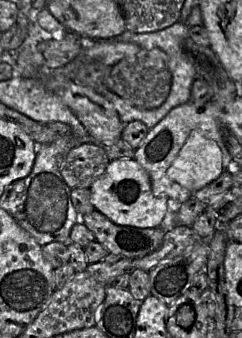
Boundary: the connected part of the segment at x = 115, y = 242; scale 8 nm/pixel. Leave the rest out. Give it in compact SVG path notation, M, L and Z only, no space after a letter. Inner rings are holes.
M96 210L80 216L80 221L108 253L130 259L142 258L157 250L165 235L160 228L144 229L116 225Z

